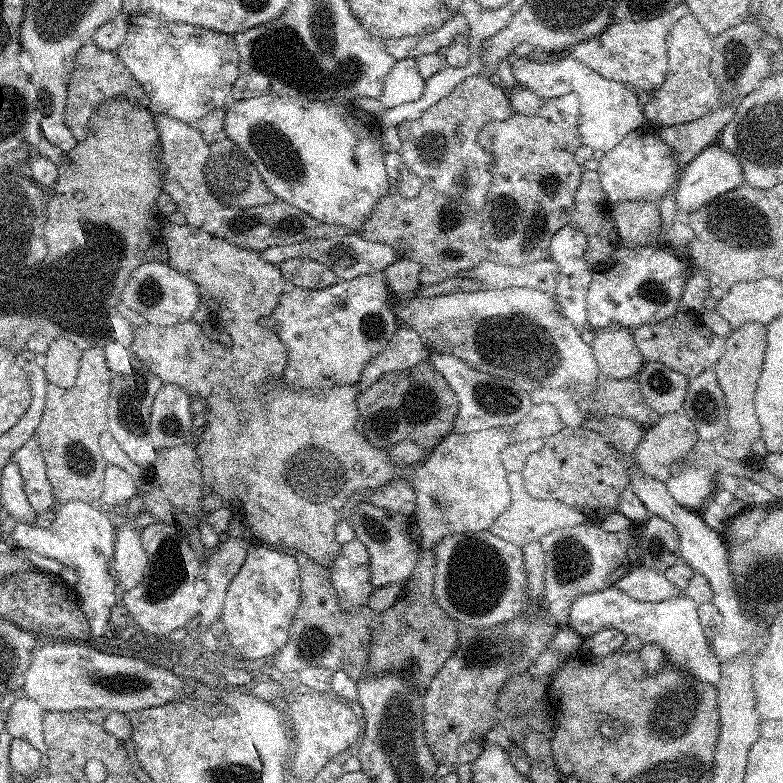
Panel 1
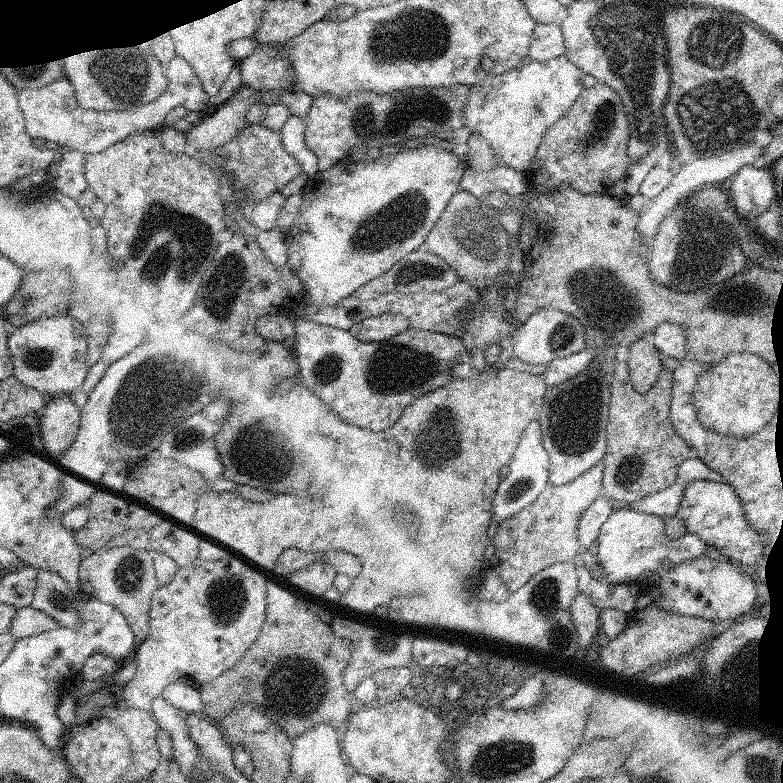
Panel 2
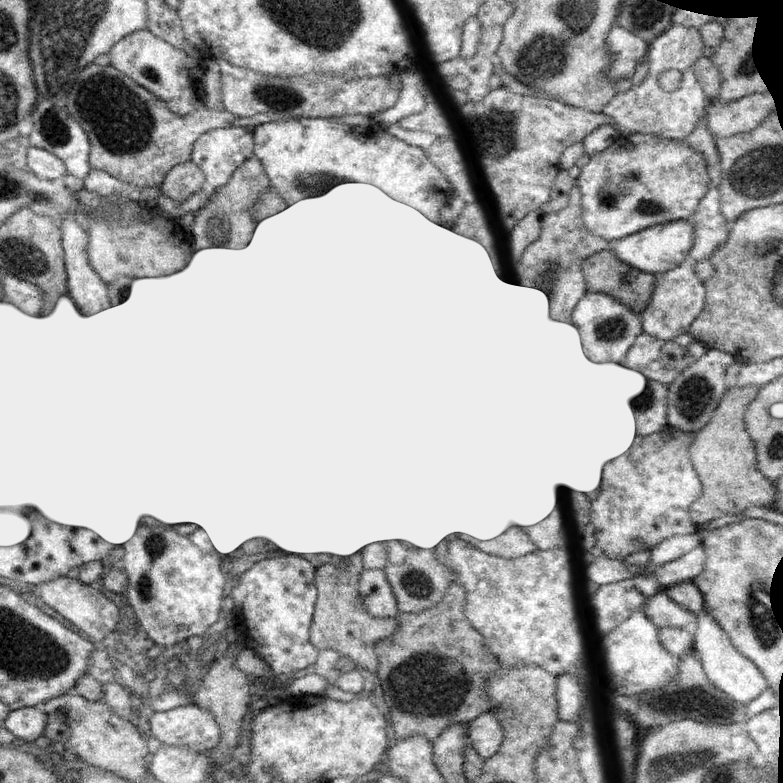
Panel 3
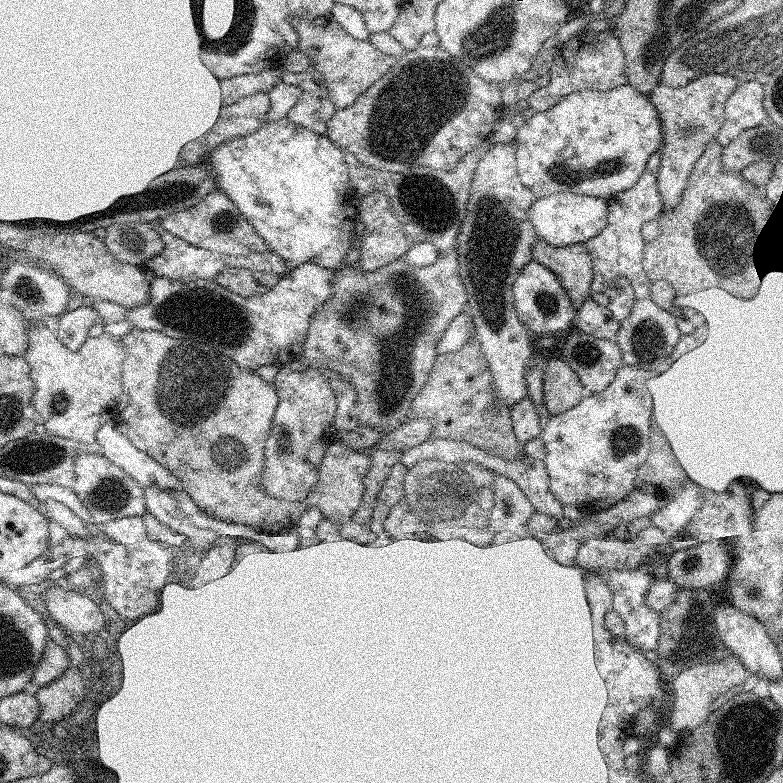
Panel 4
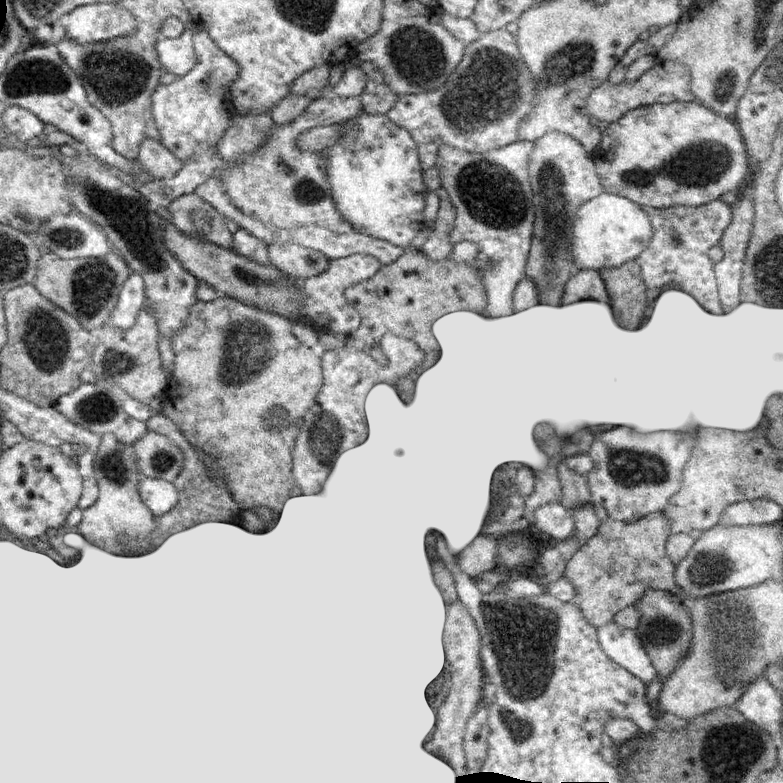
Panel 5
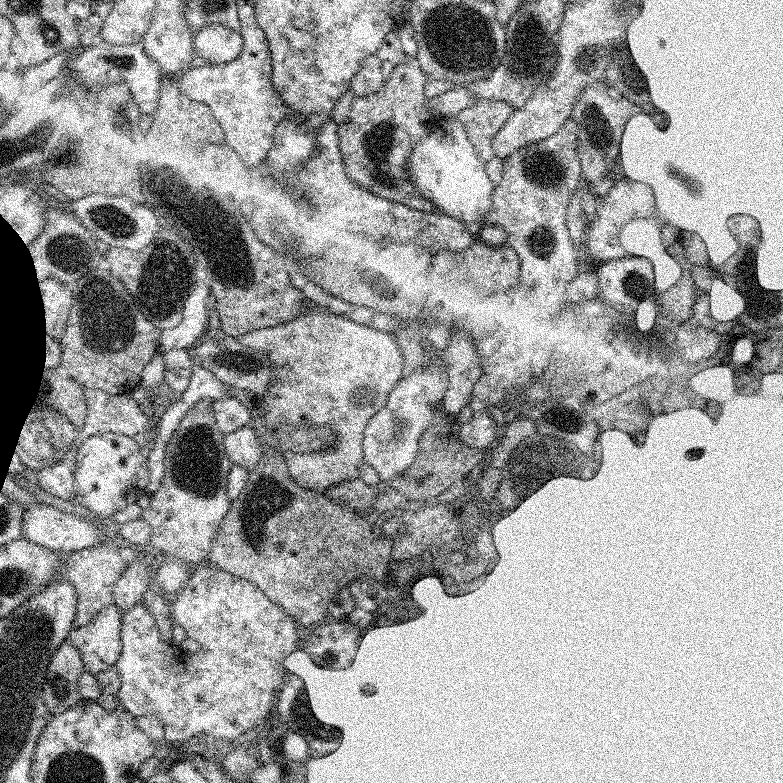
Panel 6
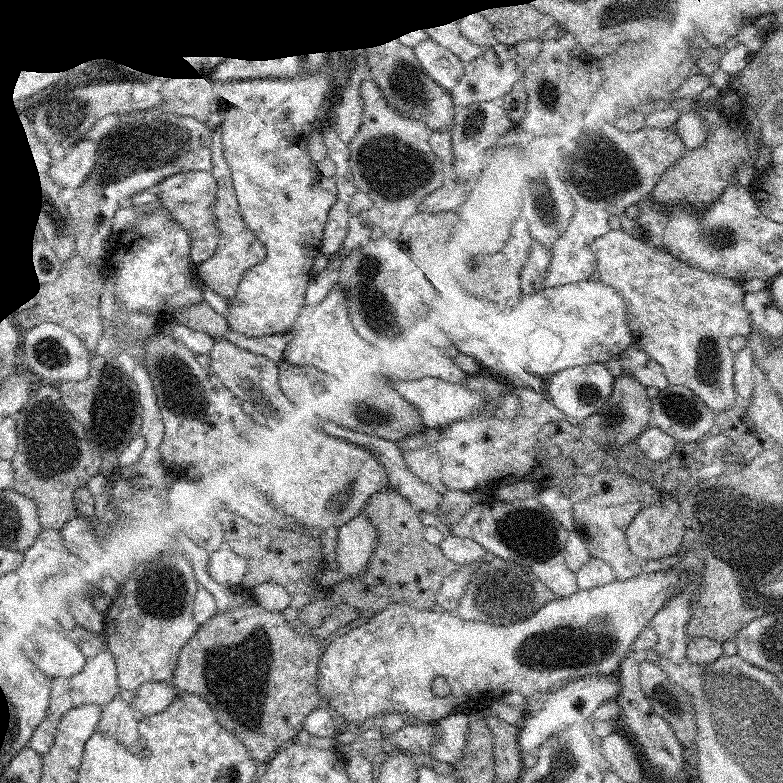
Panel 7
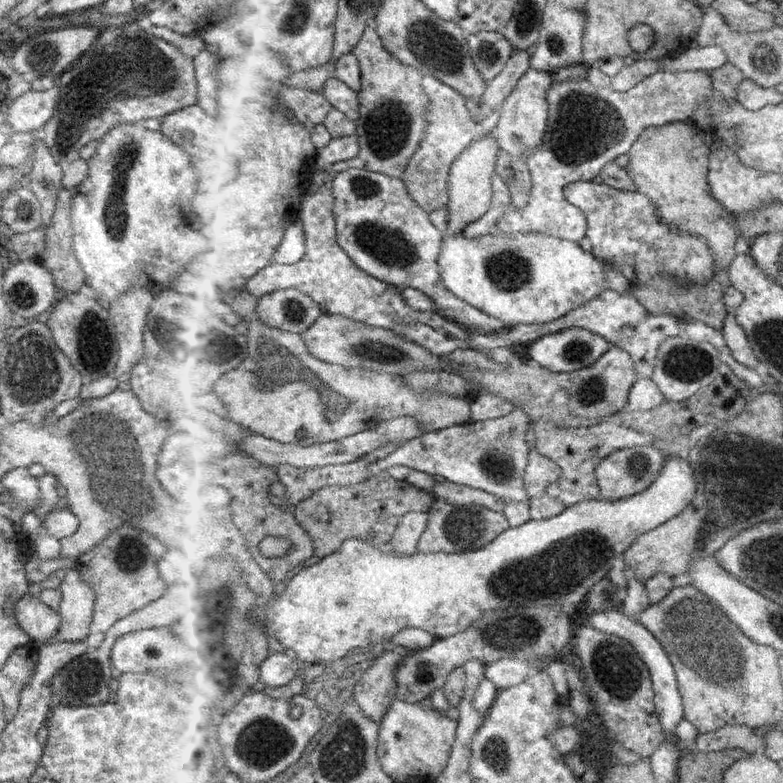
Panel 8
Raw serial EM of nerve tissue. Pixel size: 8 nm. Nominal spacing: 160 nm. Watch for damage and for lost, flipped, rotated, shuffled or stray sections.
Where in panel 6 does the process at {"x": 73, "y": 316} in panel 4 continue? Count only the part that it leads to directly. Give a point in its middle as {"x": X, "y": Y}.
{"x": 195, "y": 315}

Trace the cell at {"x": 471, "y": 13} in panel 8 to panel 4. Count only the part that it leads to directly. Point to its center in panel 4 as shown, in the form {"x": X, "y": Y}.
{"x": 417, "y": 17}

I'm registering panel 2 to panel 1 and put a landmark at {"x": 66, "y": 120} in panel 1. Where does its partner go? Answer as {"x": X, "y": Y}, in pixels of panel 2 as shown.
{"x": 622, "y": 156}

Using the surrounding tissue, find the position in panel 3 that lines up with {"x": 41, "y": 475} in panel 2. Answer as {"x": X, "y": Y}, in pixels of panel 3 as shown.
{"x": 634, "y": 465}

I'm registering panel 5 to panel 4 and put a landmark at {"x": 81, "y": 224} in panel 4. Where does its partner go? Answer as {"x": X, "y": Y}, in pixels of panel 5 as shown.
{"x": 151, "y": 184}

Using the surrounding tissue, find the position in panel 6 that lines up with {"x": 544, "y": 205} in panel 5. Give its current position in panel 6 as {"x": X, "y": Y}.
{"x": 598, "y": 179}

